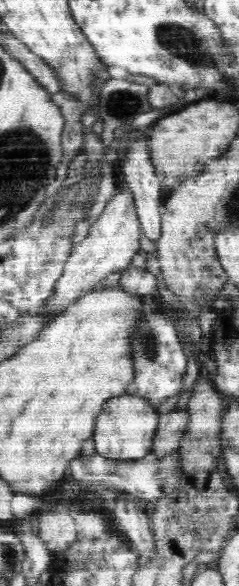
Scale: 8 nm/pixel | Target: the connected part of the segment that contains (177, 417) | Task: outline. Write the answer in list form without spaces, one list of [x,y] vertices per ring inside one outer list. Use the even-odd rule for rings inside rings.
[[[176,406],[168,413],[159,413],[159,425],[153,440],[156,455],[164,456],[179,448],[180,439],[186,434],[190,420],[187,406]]]

